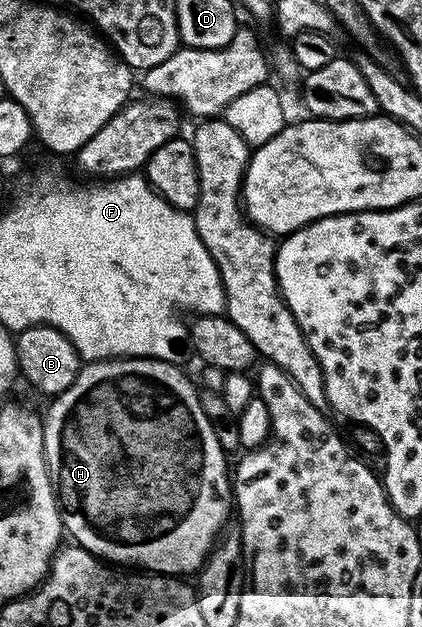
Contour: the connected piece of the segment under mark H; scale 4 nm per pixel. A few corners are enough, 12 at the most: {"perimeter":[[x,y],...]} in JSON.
{"perimeter":[[85,363],[43,417],[65,533],[195,573],[234,504],[197,385]]}

